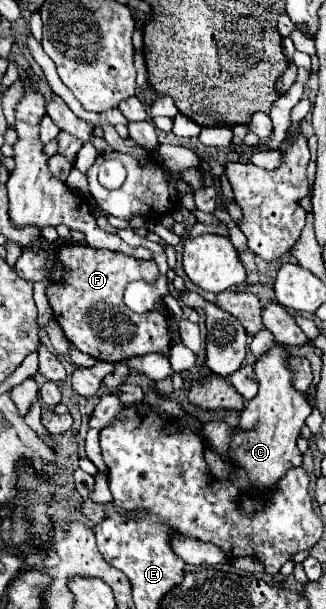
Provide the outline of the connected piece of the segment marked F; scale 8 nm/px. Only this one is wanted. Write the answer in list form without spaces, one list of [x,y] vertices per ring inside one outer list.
[[[66,245],[58,251],[56,259],[66,267],[66,283],[46,289],[48,301],[54,309],[54,319],[64,329],[64,335],[82,353],[100,361],[118,363],[128,357],[146,353],[170,355],[170,311],[158,301],[156,311],[134,313],[124,303],[124,289],[132,281],[154,283],[158,279],[158,267],[154,259],[132,259],[106,249],[94,249],[88,245]]]

